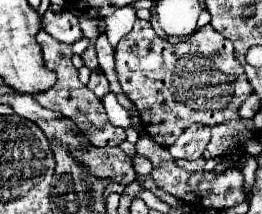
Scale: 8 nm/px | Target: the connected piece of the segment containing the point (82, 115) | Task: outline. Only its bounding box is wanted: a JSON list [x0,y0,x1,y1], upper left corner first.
[33,30,125,148]

